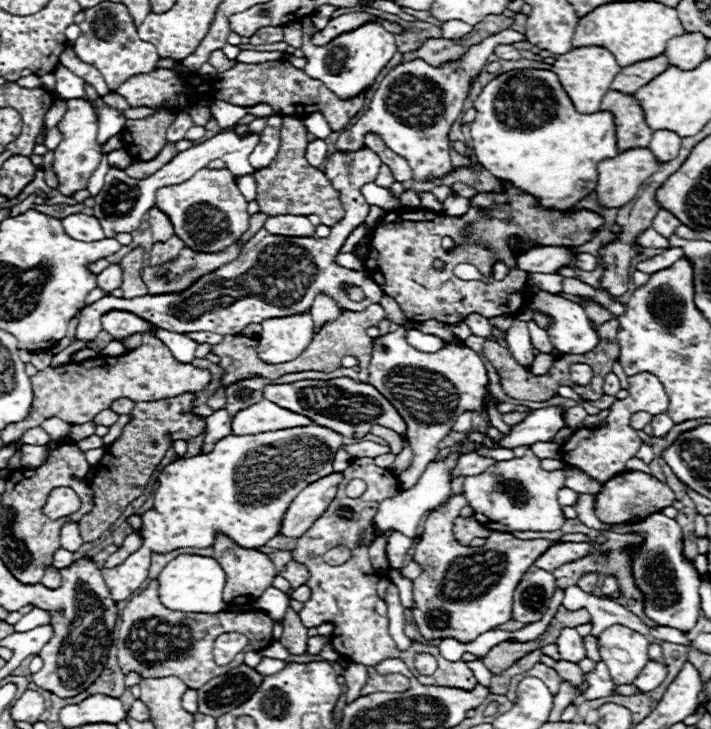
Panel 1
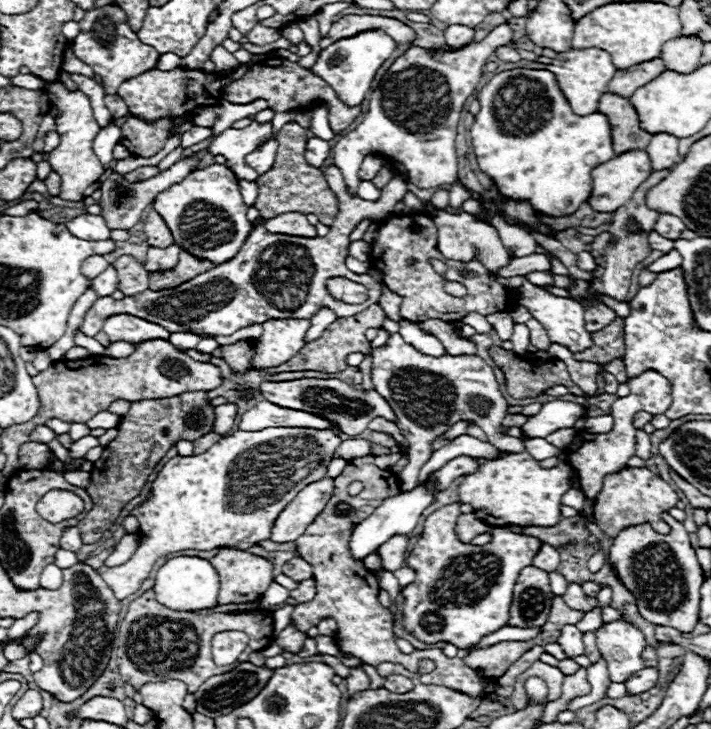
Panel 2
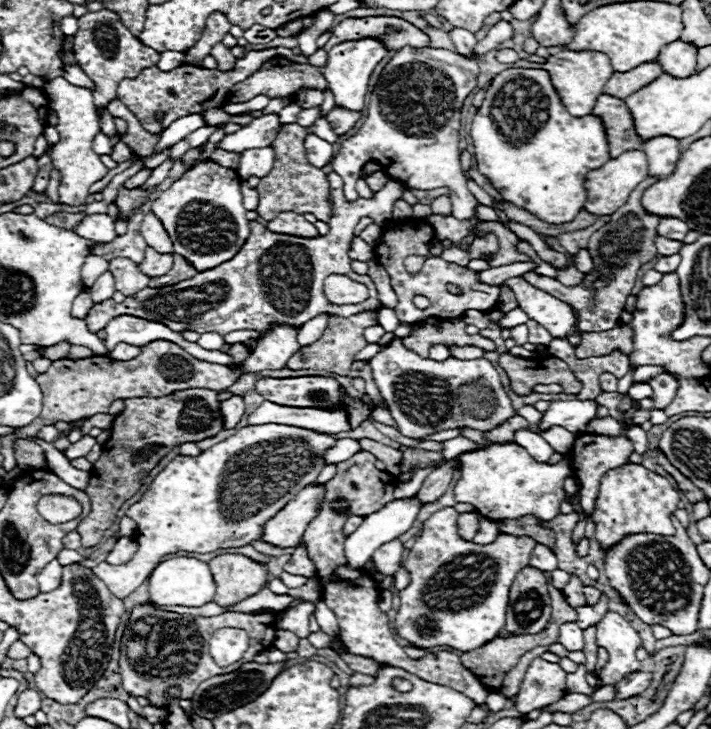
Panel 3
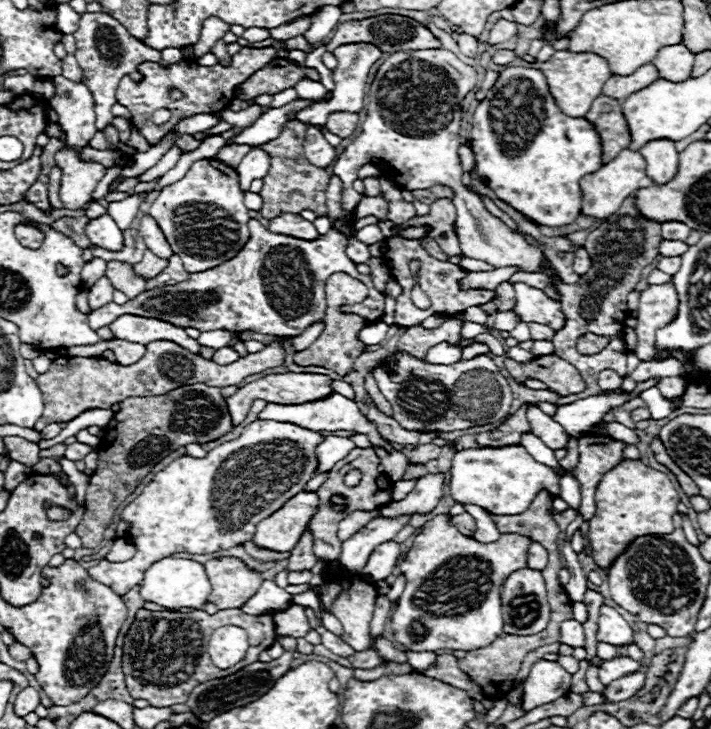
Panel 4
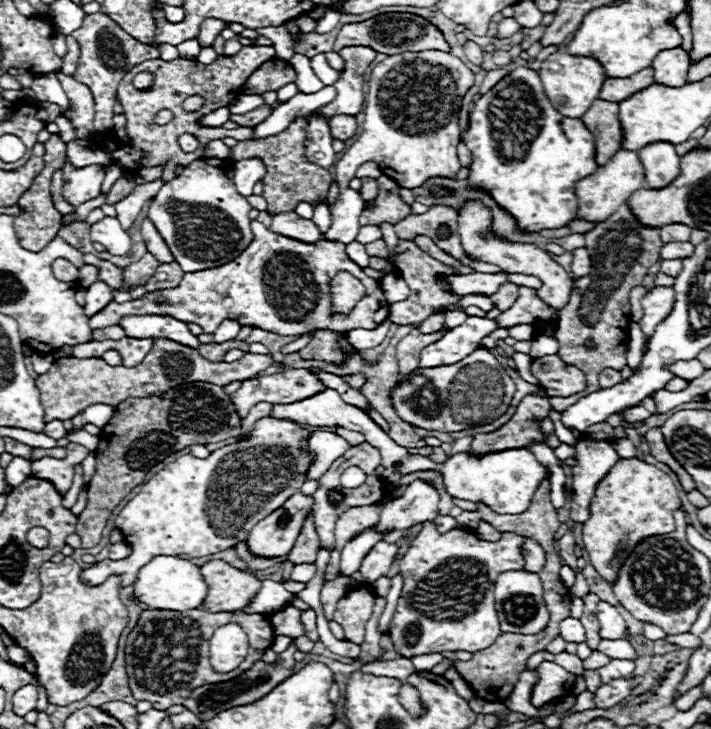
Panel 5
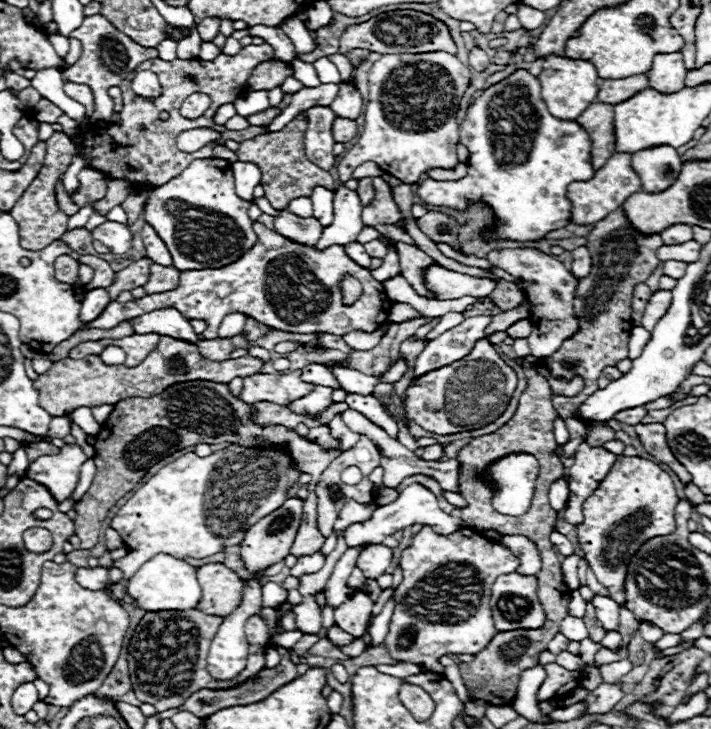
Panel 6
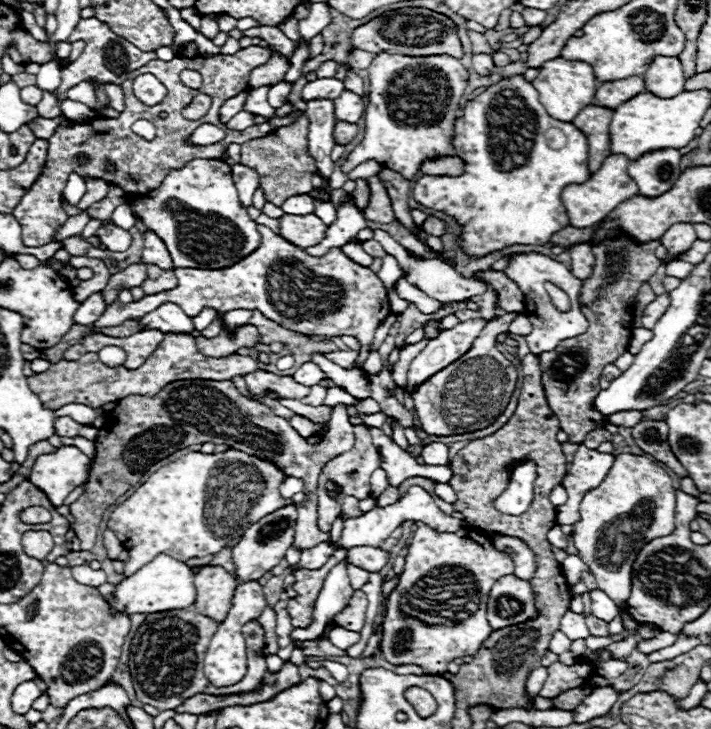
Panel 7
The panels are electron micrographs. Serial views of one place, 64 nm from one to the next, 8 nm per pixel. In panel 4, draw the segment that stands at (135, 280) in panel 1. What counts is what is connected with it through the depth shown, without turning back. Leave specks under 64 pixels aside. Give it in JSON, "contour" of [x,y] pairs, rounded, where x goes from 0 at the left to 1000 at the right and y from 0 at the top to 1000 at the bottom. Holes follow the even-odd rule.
{"contour":[[[155,357],[149,362],[149,376],[146,379],[152,379],[158,392],[163,398],[174,401],[180,409],[191,409],[194,403],[200,403],[205,398],[205,384],[194,381],[186,373],[183,362],[174,362],[174,359],[166,359],[166,357]]]}

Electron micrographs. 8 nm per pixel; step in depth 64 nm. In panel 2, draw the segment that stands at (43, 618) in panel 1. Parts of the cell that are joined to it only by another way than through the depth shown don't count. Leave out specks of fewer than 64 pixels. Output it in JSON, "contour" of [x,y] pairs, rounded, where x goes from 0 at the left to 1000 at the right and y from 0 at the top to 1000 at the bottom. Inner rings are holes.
{"contour":[[[39,842],[37,848],[31,850],[23,850],[20,856],[11,863],[11,870],[8,878],[18,878],[27,874],[34,872],[34,870],[42,864],[42,859],[48,859],[53,850],[51,842]]]}

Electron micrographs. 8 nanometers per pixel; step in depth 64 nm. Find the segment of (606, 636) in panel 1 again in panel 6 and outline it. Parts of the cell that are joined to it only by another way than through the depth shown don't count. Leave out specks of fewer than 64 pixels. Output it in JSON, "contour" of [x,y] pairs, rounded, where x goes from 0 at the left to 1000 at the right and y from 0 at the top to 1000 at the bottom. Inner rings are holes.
{"contour":[[[841,815],[835,818],[833,829],[835,829],[835,837],[838,837],[841,850],[847,853],[847,859],[850,859],[852,864],[869,861],[869,840],[872,840],[872,829],[866,829],[861,820],[841,818]],[[861,908],[861,911],[847,911],[841,914],[844,919],[844,927],[850,936],[869,936],[878,925],[883,925],[889,919],[889,911],[886,908]]]}

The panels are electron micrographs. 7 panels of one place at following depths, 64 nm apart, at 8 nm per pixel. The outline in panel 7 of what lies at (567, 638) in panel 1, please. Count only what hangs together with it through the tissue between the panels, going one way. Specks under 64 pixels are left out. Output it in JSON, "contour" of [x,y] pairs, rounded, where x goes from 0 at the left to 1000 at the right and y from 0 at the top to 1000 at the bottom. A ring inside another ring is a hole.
{"contour":[[[796,837],[796,842],[788,850],[788,864],[802,875],[802,878],[813,878],[813,875],[827,875],[830,867],[824,861],[824,850],[819,842],[810,842],[805,837]]]}

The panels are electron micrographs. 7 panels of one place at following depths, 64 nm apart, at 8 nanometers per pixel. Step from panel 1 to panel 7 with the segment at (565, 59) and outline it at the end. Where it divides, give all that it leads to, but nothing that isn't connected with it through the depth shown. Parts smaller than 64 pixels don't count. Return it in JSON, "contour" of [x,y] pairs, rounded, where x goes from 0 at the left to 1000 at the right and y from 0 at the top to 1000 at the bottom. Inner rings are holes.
{"contour":[[[779,80],[774,85],[768,85],[757,104],[748,110],[748,115],[754,118],[757,129],[759,129],[759,140],[765,143],[768,154],[790,167],[805,167],[810,162],[810,156],[830,145],[835,140],[835,129],[838,129],[838,104],[830,88],[824,85],[807,85],[807,82],[793,82],[793,80]]]}

